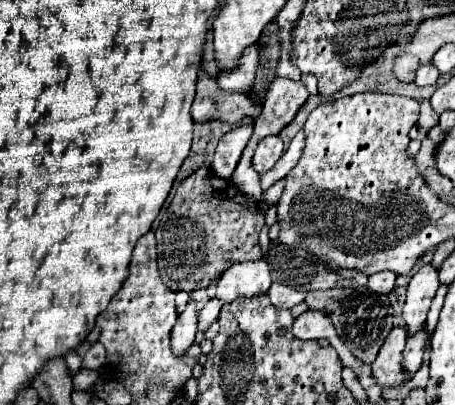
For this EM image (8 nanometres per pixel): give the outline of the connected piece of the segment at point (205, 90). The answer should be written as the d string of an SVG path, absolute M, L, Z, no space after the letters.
M199 68L197 80L197 98L191 108L191 116L195 122L211 122L221 120L225 124L237 126L243 118L257 118L261 104L257 104L249 94L241 92L225 92L217 86L217 82Z

